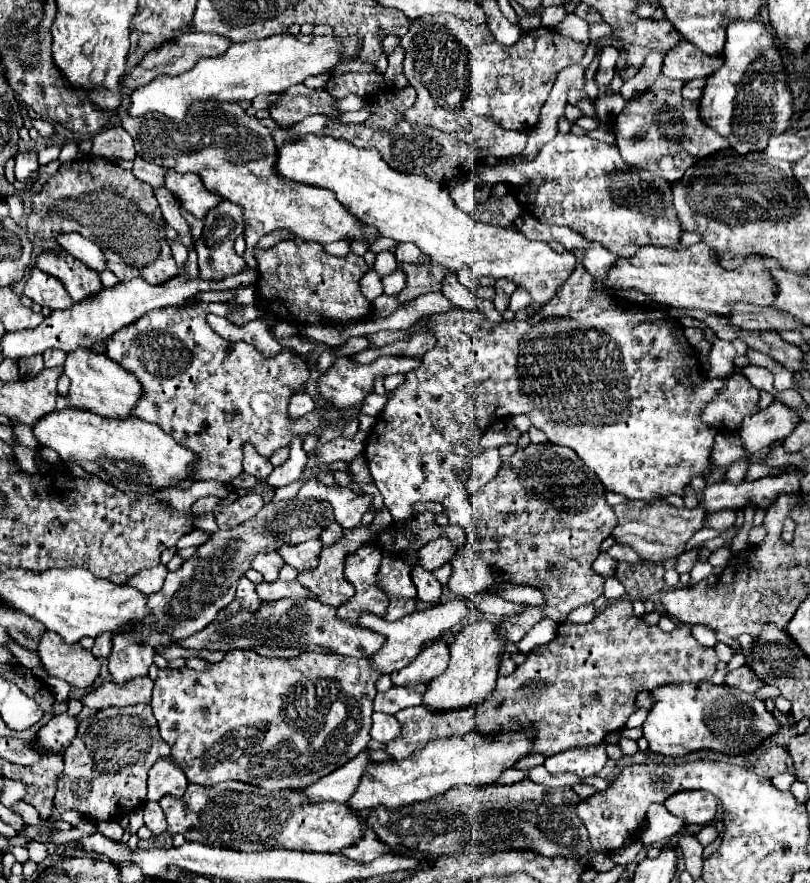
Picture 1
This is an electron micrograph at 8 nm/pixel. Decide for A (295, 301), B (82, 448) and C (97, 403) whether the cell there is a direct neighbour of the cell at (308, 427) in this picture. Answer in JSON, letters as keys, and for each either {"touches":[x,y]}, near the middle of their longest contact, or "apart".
{"A":{"touches":[258,307]},"B":{"touches":[168,435]},"C":{"touches":[130,373]}}

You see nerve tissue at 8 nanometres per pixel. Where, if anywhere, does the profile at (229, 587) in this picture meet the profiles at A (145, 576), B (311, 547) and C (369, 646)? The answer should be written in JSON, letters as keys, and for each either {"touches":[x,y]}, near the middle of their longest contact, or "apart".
{"A":{"touches":[161,587]},"B":{"touches":[297,544]},"C":{"touches":[209,623]}}

